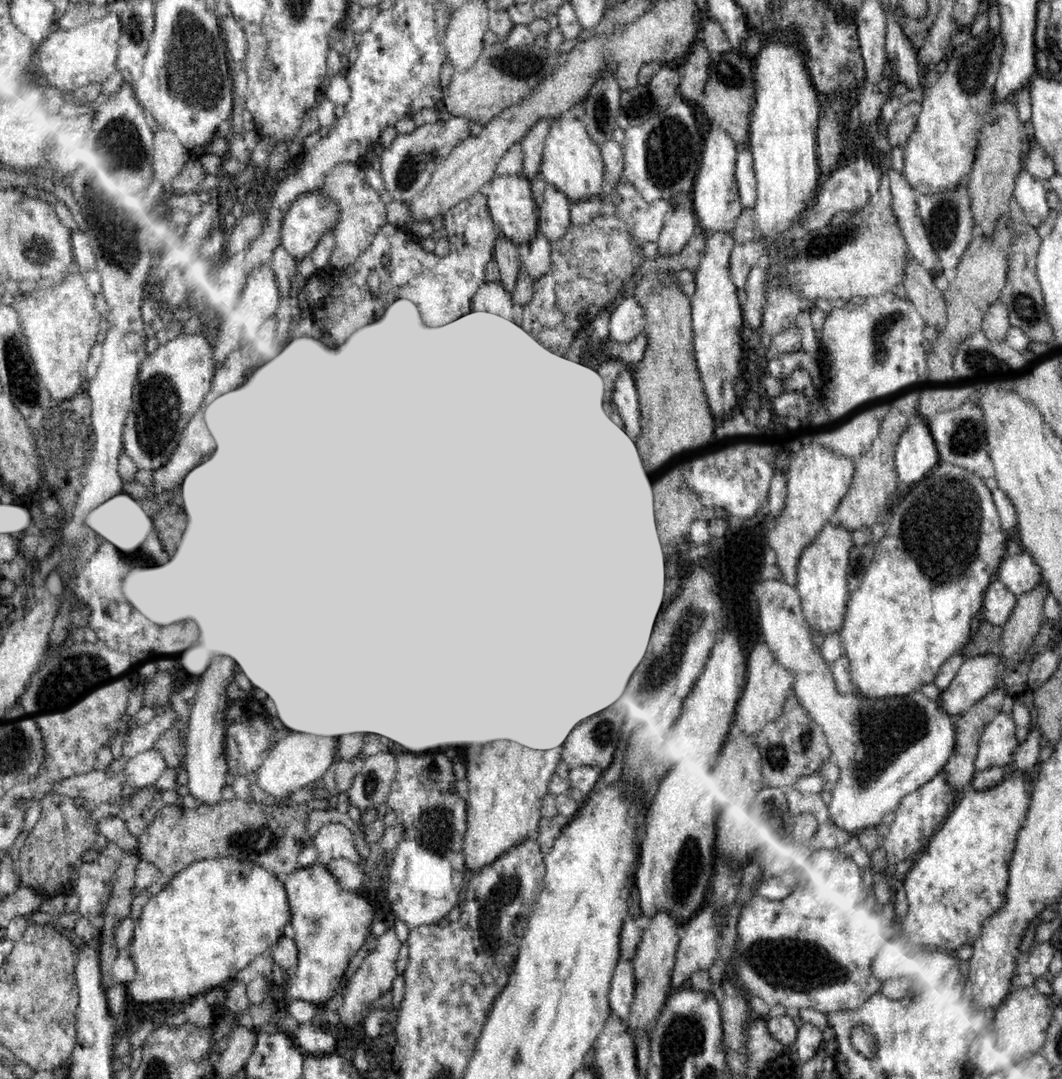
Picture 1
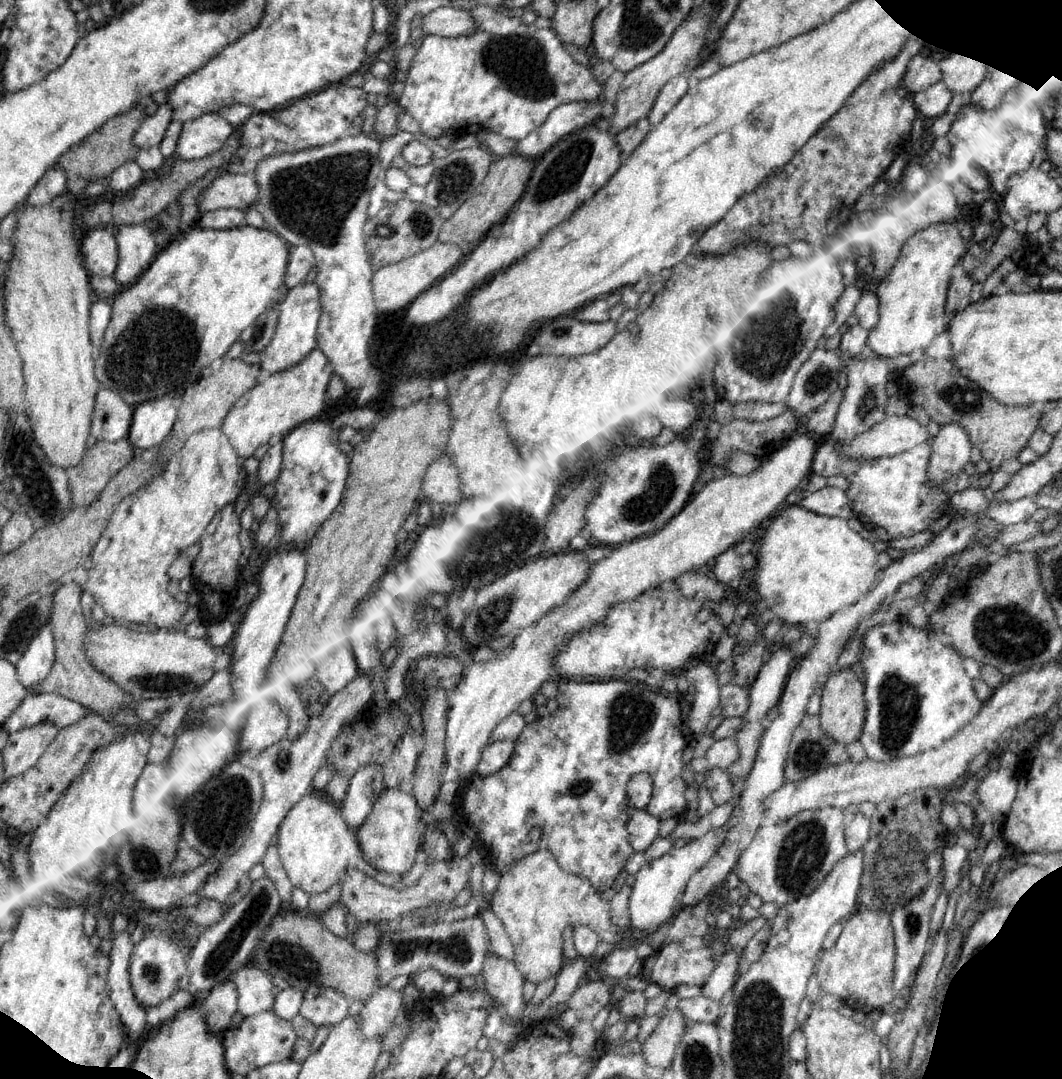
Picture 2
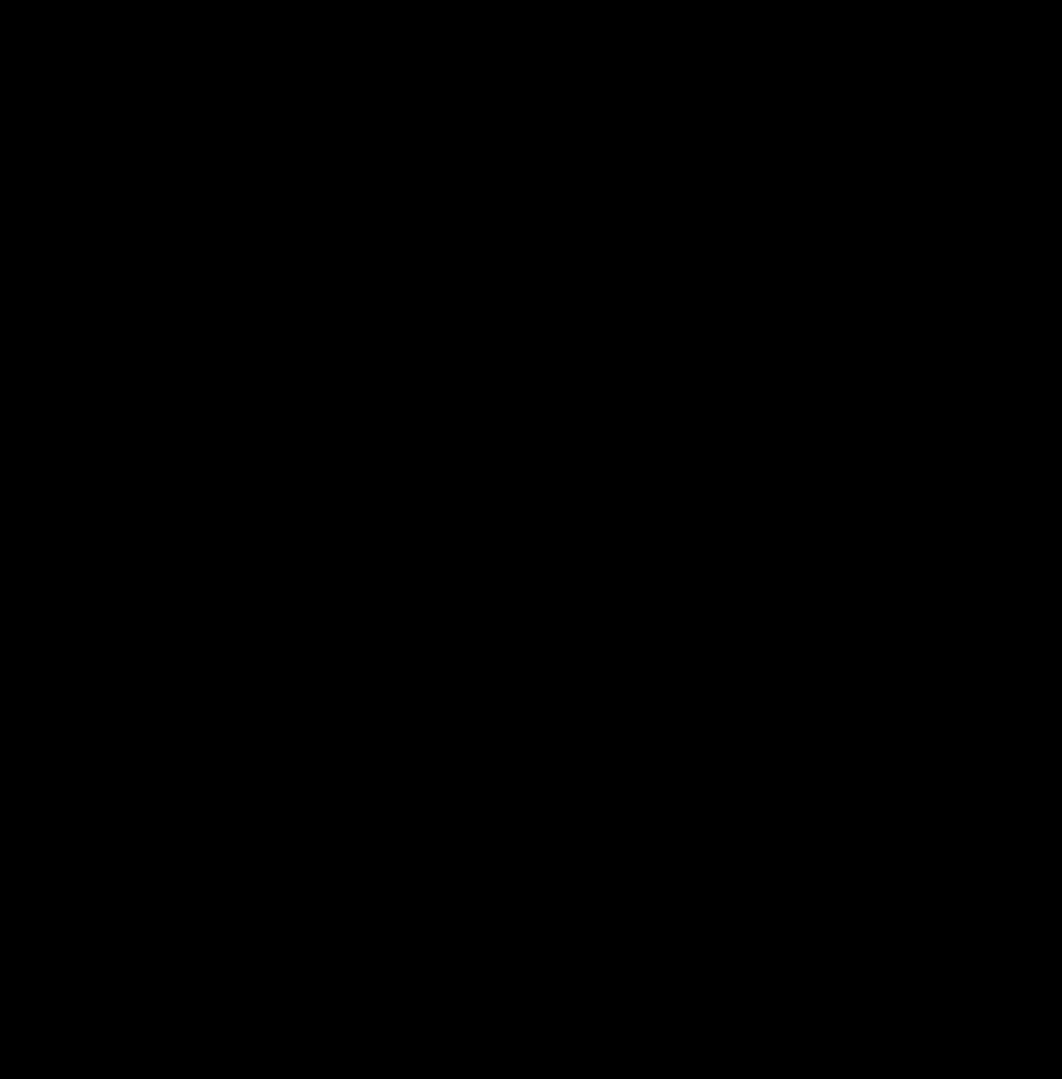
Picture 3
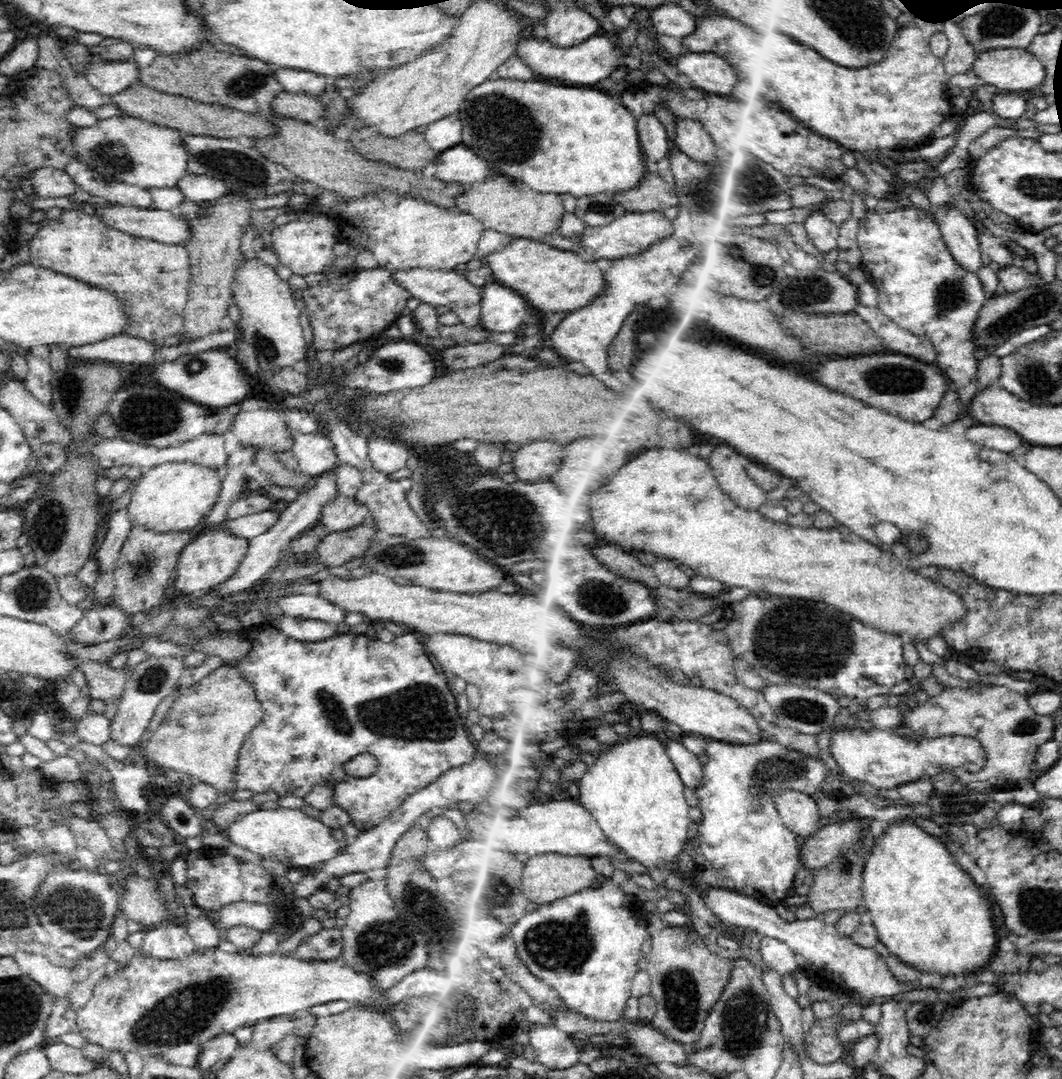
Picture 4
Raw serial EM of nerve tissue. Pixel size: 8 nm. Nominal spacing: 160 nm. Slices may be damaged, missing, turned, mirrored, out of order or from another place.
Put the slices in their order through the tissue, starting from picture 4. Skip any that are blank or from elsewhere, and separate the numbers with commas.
4, 2, 1

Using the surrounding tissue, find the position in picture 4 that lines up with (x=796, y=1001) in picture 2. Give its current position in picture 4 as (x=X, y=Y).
(x=271, y=1004)

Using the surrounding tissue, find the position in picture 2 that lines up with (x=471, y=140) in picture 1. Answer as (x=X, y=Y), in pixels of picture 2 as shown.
(x=400, y=932)

